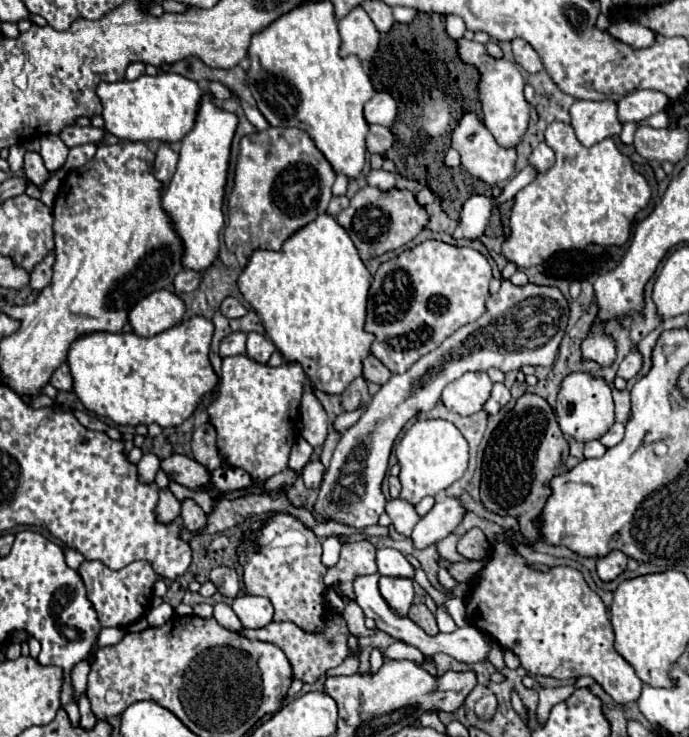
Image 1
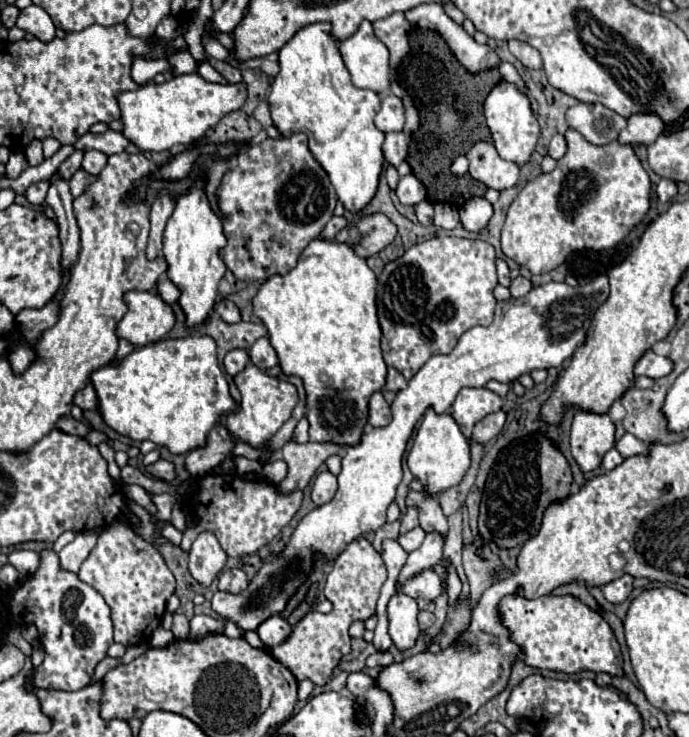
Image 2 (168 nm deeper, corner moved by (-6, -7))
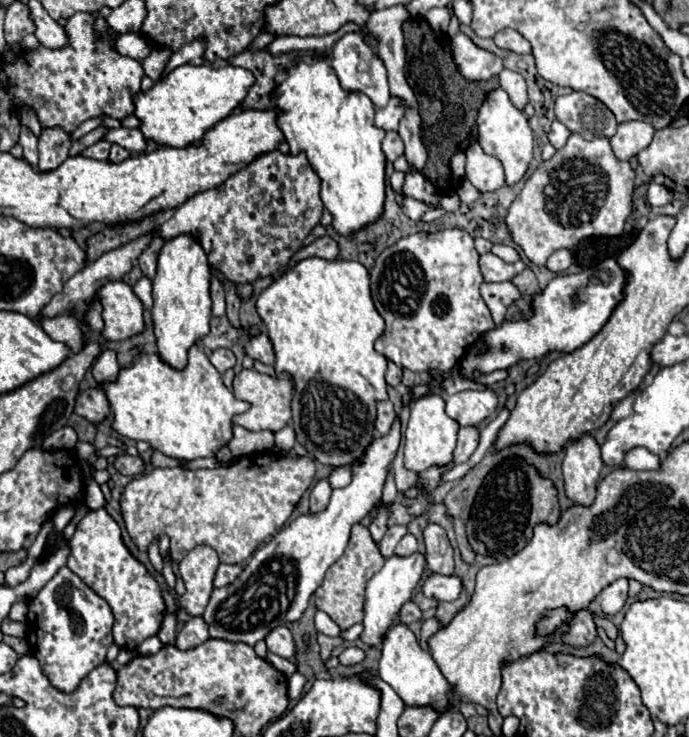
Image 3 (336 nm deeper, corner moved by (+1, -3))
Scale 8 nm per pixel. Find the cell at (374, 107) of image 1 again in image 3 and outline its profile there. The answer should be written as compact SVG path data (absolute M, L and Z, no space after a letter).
M391 98L385 108L379 108L375 112L375 126L383 128L383 130L397 130L403 114L405 114L405 108L403 108L401 100Z

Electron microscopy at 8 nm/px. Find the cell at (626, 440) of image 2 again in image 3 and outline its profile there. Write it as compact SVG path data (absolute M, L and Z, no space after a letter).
M631 448L627 454L625 454L625 464L631 468L631 470L655 470L659 468L659 456L649 452L647 448Z

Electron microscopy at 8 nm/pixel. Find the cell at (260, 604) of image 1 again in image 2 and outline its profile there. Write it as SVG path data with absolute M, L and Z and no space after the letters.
M272 616L266 622L262 622L262 626L258 628L258 636L266 646L278 646L286 642L290 632L292 632L292 626L282 616Z

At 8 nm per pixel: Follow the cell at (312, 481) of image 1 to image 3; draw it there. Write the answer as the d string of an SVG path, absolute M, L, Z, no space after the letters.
M323 478L323 480L319 480L315 486L313 486L313 490L311 490L311 496L309 496L309 502L311 502L311 512L315 512L315 510L323 510L325 506L327 506L327 502L330 501L330 497L332 494L332 488Z

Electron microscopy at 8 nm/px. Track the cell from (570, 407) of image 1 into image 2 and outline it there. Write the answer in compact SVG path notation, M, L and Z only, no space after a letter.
M576 412L574 422L572 422L572 432L570 432L570 450L584 474L596 470L602 464L602 456L612 446L614 446L614 422L610 420L608 414L598 416L592 412Z

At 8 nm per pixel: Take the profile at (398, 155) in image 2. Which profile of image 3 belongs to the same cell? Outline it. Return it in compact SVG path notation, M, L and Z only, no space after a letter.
M387 132L385 134L383 152L385 152L385 156L387 156L389 162L395 162L395 158L399 158L403 154L403 140L399 138L397 132Z

